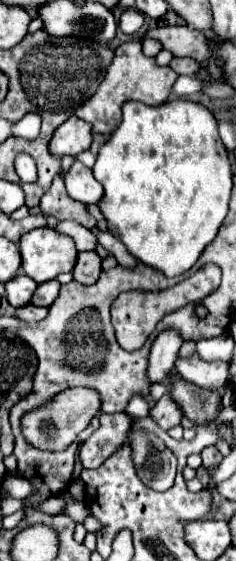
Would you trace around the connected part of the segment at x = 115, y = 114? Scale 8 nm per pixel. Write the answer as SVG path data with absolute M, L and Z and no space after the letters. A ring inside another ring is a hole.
M134 41L122 43L114 51L114 59L106 67L106 75L104 75L104 81L100 83L98 91L90 99L86 99L74 111L74 115L84 119L86 123L90 123L94 135L112 133L122 121L122 105L126 101L142 101L150 107L162 105L164 101L168 101L168 97L172 93L172 83L176 79L178 79L178 75L170 67L158 67L154 63L154 59L150 59L142 53L142 43L134 43Z

